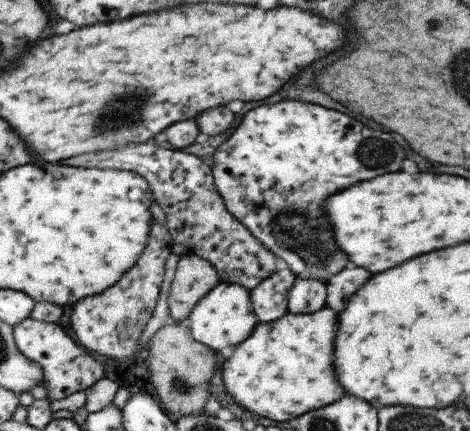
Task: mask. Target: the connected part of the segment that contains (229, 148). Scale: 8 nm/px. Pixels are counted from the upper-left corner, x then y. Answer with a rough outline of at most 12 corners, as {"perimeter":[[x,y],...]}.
{"perimeter":[[248,110],[212,154],[226,210],[295,278],[349,263],[320,204],[396,172],[390,134]]}

